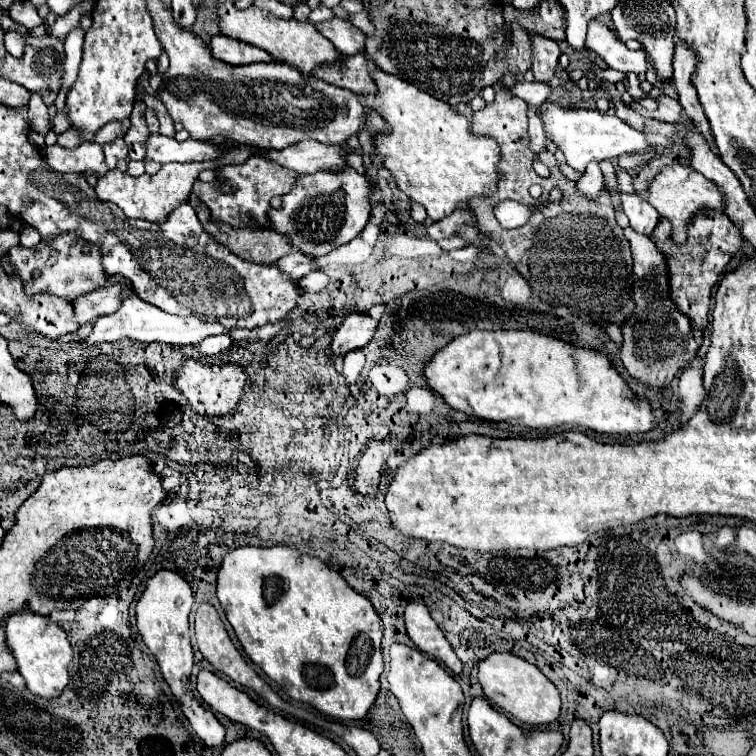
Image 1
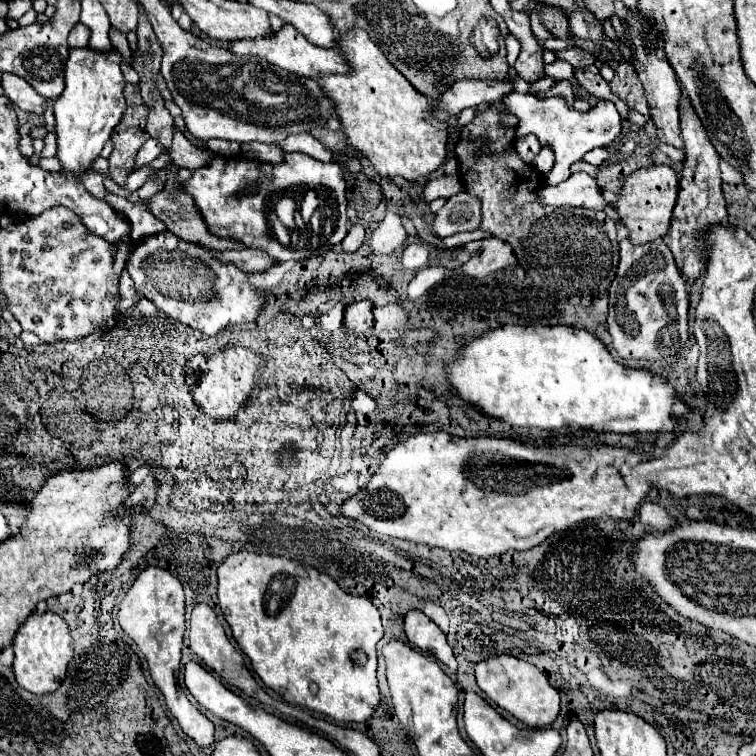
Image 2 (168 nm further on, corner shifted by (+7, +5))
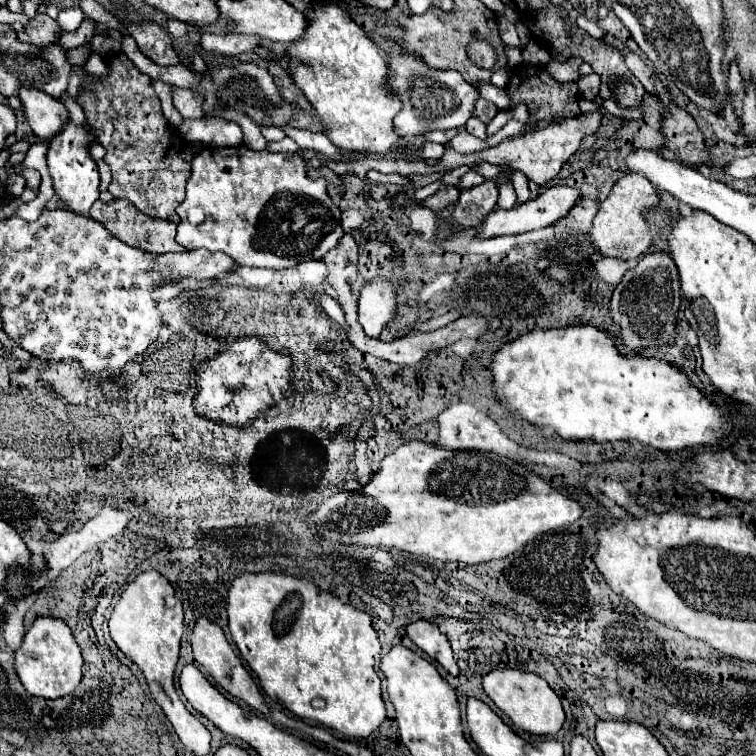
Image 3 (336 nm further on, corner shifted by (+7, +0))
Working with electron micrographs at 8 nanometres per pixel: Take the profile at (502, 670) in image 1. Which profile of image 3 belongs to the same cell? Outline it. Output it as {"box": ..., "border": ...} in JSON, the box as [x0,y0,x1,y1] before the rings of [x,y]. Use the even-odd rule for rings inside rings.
{"box":[483,669,565,735],"border":[[[495,669],[483,677],[483,689],[489,699],[523,731],[531,735],[555,735],[563,723],[565,713],[557,693],[535,673],[521,669]]]}

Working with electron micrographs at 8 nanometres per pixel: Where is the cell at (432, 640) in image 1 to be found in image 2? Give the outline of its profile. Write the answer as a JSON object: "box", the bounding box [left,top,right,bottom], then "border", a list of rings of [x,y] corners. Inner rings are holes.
{"box":[403,610,457,672],"border":[[[411,610],[405,614],[403,624],[405,624],[405,634],[411,644],[415,644],[417,648],[425,652],[431,652],[437,660],[441,660],[453,672],[457,670],[457,660],[453,656],[453,650],[447,644],[445,634],[433,620],[429,620],[421,610]]]}

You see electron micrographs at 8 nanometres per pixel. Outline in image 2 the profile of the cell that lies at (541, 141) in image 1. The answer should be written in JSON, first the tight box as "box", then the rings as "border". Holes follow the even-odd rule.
{"box":[515,136,541,164],"border":[[[521,136],[515,140],[515,150],[527,164],[531,164],[533,156],[537,156],[537,152],[541,150],[541,144],[537,136]]]}

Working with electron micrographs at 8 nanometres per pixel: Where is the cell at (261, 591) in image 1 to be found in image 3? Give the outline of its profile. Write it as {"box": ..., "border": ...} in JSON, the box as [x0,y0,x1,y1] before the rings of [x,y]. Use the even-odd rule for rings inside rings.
{"box":[227,573,385,739],"border":[[[243,573],[239,575],[227,599],[229,631],[243,659],[255,671],[263,691],[283,703],[301,719],[317,721],[351,739],[369,737],[385,721],[381,699],[381,681],[375,673],[375,655],[381,651],[377,633],[369,615],[341,603],[313,583],[281,573]]]}

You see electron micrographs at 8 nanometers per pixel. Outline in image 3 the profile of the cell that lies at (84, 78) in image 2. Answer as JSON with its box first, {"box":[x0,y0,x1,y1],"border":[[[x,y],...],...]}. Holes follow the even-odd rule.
{"box":[47,121,99,215],"border":[[[69,121],[63,127],[63,131],[49,141],[49,149],[47,149],[47,167],[53,181],[55,197],[65,209],[83,215],[87,215],[91,205],[99,199],[99,171],[87,151],[87,145],[91,141],[95,141],[95,137],[89,127],[81,127]]]}

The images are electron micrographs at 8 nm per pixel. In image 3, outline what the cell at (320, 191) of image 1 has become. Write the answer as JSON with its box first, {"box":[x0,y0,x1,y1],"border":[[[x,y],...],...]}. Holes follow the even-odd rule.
{"box":[177,145,343,269],"border":[[[237,145],[237,147],[203,147],[191,161],[191,177],[187,179],[185,185],[185,199],[183,203],[177,207],[177,215],[181,217],[181,223],[177,225],[177,243],[181,247],[185,247],[187,251],[193,249],[209,249],[209,251],[221,251],[225,255],[229,255],[233,261],[237,261],[237,265],[245,265],[245,267],[267,267],[267,269],[287,269],[287,267],[295,267],[297,263],[305,261],[305,259],[321,259],[327,251],[331,251],[339,239],[343,237],[343,229],[341,229],[341,219],[339,219],[339,207],[333,205],[333,201],[327,195],[327,181],[325,179],[309,179],[305,175],[305,163],[299,155],[291,155],[291,153],[267,153],[267,151],[253,151],[245,145]],[[299,197],[299,199],[297,199]],[[285,199],[291,199],[289,205],[285,205]],[[299,201],[299,203],[297,203]]]}

